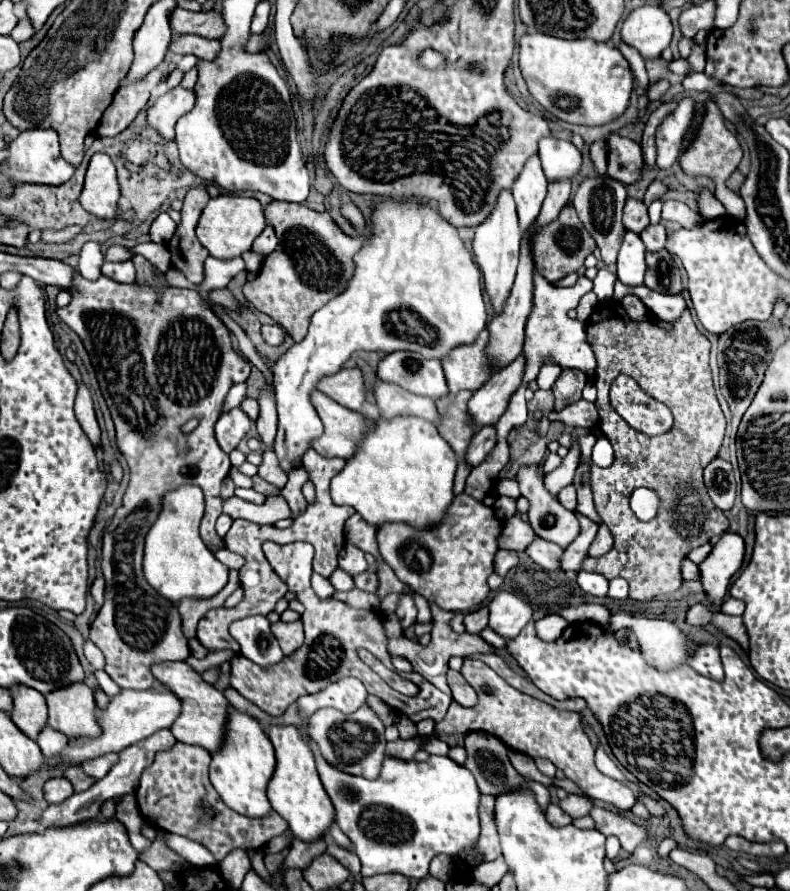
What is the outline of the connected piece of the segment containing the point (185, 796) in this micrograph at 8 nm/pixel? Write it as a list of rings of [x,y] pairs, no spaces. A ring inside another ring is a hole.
[[[177,742],[171,750],[159,752],[155,762],[143,770],[141,784],[135,792],[143,818],[161,830],[171,830],[173,834],[181,834],[203,844],[213,854],[217,864],[235,848],[263,848],[273,836],[279,836],[289,828],[275,810],[263,818],[247,818],[235,814],[229,806],[223,806],[223,800],[215,794],[215,788],[207,776],[209,762],[211,754],[201,746]]]

